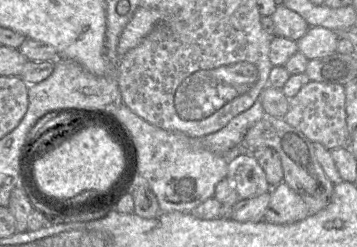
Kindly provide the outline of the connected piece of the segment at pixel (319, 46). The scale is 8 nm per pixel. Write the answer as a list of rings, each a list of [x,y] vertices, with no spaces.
[[[313,26],[297,40],[298,51],[309,60],[329,56],[337,53],[336,48],[339,39],[336,31]]]

